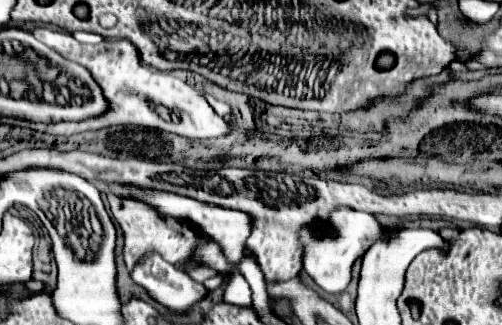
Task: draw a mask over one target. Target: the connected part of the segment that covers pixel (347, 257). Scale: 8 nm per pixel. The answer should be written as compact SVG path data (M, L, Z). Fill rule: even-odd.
M340 206L330 212L330 218L324 222L324 230L318 232L312 224L304 224L298 230L298 238L302 244L302 264L304 270L312 276L312 280L326 292L338 294L348 286L350 270L356 258L360 258L380 236L384 236L384 228L374 220L372 214L352 210L348 206Z

